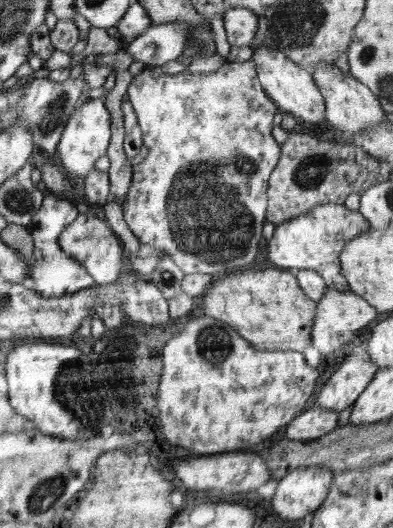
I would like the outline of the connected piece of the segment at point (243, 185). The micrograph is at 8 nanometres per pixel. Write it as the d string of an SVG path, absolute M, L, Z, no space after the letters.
M251 60L227 61L213 73L182 72L175 75L164 73L160 66L146 65L145 69L133 78L125 99L135 110L139 127L142 129L143 145L148 147L148 155L142 159L140 164L132 166L132 184L123 204L124 220L136 238L144 246L153 246L161 251L168 250L168 254L172 254L172 258L180 258L180 262L184 262L184 250L196 254L200 262L204 262L204 274L219 277L237 267L250 264L258 256L262 227L266 221L269 178L281 155L281 144L276 143L272 137L272 118L278 108L264 92L256 74L255 64Z

